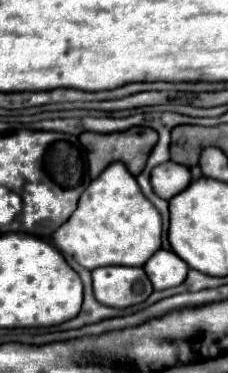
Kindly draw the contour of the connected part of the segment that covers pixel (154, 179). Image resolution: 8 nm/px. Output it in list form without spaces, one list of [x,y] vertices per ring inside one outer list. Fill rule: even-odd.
[[[168,161],[168,163],[152,169],[150,183],[152,183],[154,193],[168,201],[170,197],[178,195],[180,191],[184,191],[190,185],[190,169]]]

